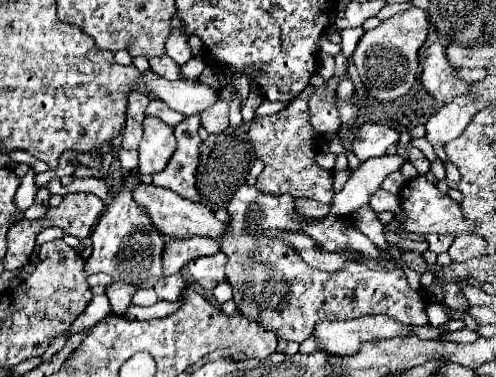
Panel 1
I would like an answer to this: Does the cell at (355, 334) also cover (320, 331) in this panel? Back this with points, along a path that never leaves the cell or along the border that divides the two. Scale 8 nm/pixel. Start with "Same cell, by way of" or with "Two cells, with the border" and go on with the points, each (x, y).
Same cell, by way of (338, 333)

